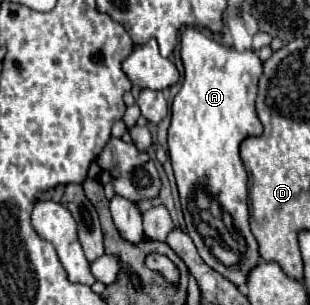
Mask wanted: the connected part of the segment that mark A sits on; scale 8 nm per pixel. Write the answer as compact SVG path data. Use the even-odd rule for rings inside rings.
M187 28L181 34L181 58L185 66L185 78L171 106L169 126L169 158L173 164L181 208L185 216L187 234L193 238L201 258L207 266L233 282L237 288L247 284L249 272L259 264L259 244L249 228L249 204L247 204L247 172L241 162L239 146L249 136L259 136L263 126L255 114L257 80L261 76L261 60L255 52L237 52L225 48L207 38L197 28Z

